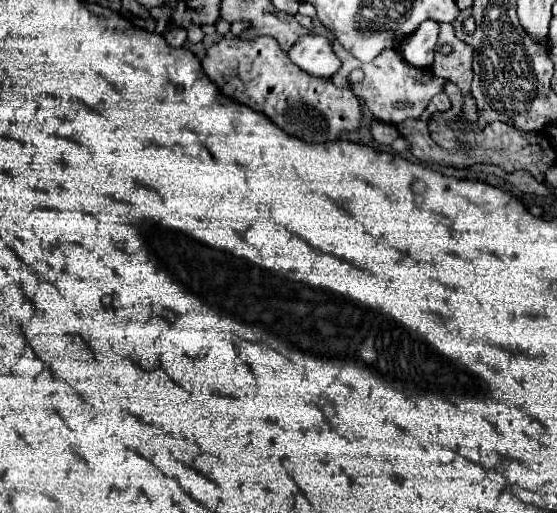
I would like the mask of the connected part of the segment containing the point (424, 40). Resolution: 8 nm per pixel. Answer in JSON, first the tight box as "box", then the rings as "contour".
{"box":[400,20,440,68],"contour":[[[428,20],[428,22],[420,24],[420,28],[402,42],[400,54],[404,56],[404,60],[408,60],[408,64],[412,64],[416,68],[432,66],[434,46],[438,40],[438,26],[440,24],[436,20]]]}

